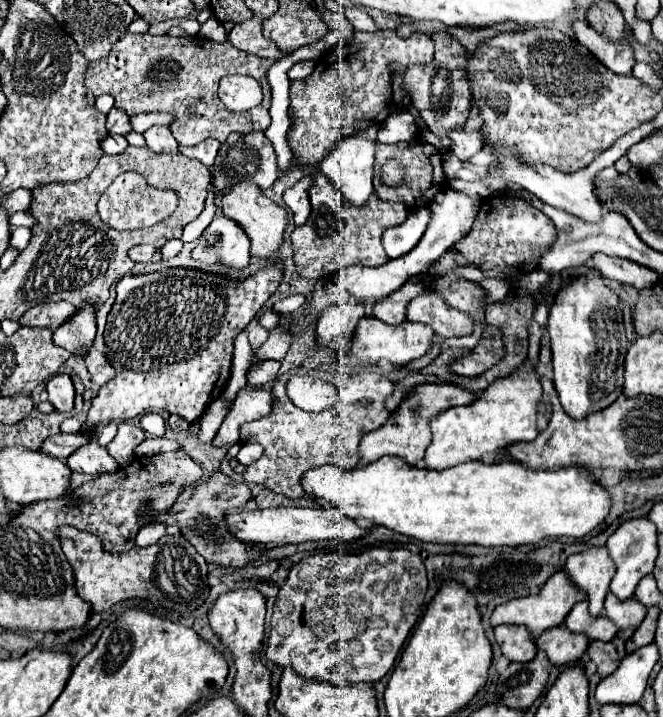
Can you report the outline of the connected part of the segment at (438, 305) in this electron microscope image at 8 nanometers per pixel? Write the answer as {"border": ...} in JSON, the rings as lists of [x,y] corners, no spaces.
{"border":[[[424,292],[422,296],[410,300],[406,306],[406,318],[432,326],[434,332],[442,338],[470,336],[474,328],[470,314],[450,308],[450,304],[446,304],[436,292]]]}

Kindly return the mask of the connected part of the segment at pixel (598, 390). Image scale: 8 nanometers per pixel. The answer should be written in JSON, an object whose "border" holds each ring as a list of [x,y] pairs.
{"border":[[[590,270],[560,288],[548,308],[548,326],[554,388],[568,416],[580,420],[590,412],[598,412],[618,400],[624,384],[624,356],[628,340],[624,334],[624,318],[618,294],[608,288],[598,274]]]}

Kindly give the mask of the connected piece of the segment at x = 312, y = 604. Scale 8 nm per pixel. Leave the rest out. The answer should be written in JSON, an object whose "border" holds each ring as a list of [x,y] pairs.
{"border":[[[372,546],[370,550],[362,554],[340,554],[340,552],[328,552],[328,554],[314,554],[304,560],[300,560],[288,574],[286,582],[280,586],[276,604],[274,604],[274,614],[272,614],[272,630],[268,636],[268,650],[266,656],[268,660],[276,662],[278,666],[292,666],[298,674],[304,678],[318,678],[326,680],[330,684],[358,684],[358,682],[368,682],[374,684],[378,682],[394,664],[404,640],[408,638],[410,630],[414,628],[418,616],[422,614],[422,604],[424,604],[424,594],[428,590],[428,580],[426,580],[426,568],[420,560],[418,554],[412,554],[406,548],[384,548],[384,546]]]}

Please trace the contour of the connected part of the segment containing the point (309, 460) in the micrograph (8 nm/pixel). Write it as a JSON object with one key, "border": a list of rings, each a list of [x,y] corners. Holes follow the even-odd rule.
{"border":[[[340,368],[336,370],[324,370],[324,376],[328,382],[332,382],[340,398],[334,406],[330,406],[324,412],[304,412],[296,408],[288,396],[286,396],[286,382],[292,374],[300,374],[302,370],[290,370],[274,380],[272,394],[274,394],[274,404],[272,412],[260,420],[252,420],[252,424],[242,424],[240,426],[240,440],[244,444],[258,442],[264,448],[264,454],[248,466],[244,472],[244,480],[252,484],[262,484],[270,488],[272,492],[284,494],[288,498],[308,498],[306,492],[300,486],[300,478],[308,468],[318,468],[322,464],[336,464],[340,468],[358,468],[360,456],[358,456],[358,444],[360,438],[374,430],[380,428],[388,420],[386,412],[386,398],[392,392],[392,382],[376,372],[358,372],[358,374],[348,374]],[[368,398],[372,400],[370,406],[360,408],[354,406],[358,400]],[[364,430],[364,432],[362,432]]]}

